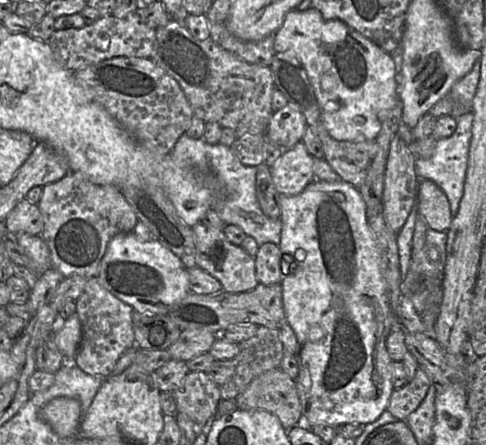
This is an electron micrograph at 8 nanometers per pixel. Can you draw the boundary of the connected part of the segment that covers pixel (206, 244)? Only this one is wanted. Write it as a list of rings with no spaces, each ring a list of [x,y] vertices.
[[[202,223],[192,227],[196,244],[196,267],[208,272],[222,285],[223,291],[241,293],[253,290],[258,285],[255,273],[255,259],[242,246],[232,244],[223,230],[207,228]]]

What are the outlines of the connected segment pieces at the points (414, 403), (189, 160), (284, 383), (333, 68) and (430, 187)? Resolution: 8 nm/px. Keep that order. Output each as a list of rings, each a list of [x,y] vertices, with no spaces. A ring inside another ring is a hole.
[[[418,366],[414,378],[402,388],[394,389],[387,410],[397,420],[406,420],[424,400],[431,380],[423,369]]]
[[[186,133],[180,136],[170,156],[178,167],[192,169],[197,180],[215,192],[217,200],[213,209],[226,225],[237,225],[247,236],[253,237],[258,246],[268,242],[279,246],[282,222],[280,218],[267,217],[261,210],[256,195],[257,167],[243,165],[231,147],[220,143],[209,144],[203,137],[193,139]]]
[[[280,368],[253,379],[236,398],[241,410],[266,410],[275,414],[285,429],[295,427],[302,417],[301,401],[295,380]]]
[[[315,8],[289,11],[273,37],[276,53],[292,52],[303,64],[329,135],[337,141],[376,140],[384,114],[394,108],[399,97],[399,78],[392,56],[344,22],[325,20]],[[323,74],[335,81],[334,91],[322,90]]]
[[[420,180],[417,189],[417,213],[421,215],[428,228],[437,232],[445,231],[450,228],[452,214],[449,201],[445,193],[431,180]]]

